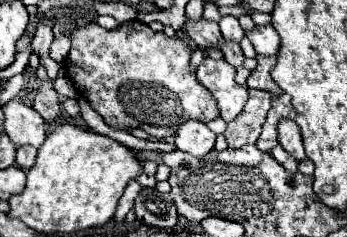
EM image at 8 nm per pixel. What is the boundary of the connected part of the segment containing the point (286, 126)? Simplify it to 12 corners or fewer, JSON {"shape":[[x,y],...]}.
{"shape":[[293,120],[279,124],[279,144],[297,162],[305,150],[297,124]]}

